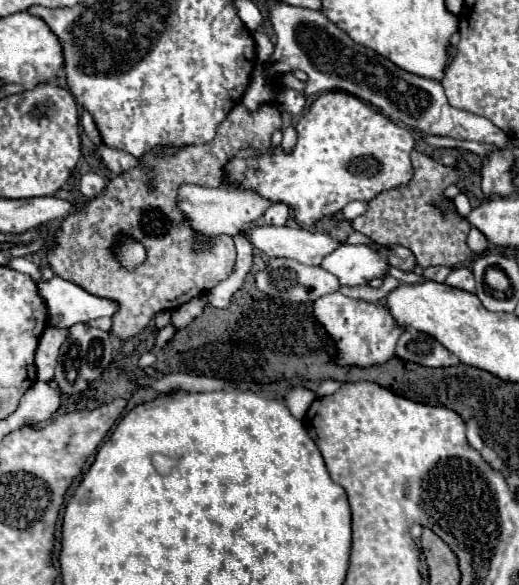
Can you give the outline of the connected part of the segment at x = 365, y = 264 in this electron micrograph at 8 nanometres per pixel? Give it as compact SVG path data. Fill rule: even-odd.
M341 245L321 263L323 269L333 273L341 285L367 285L371 279L385 279L389 263L375 249L367 245Z

